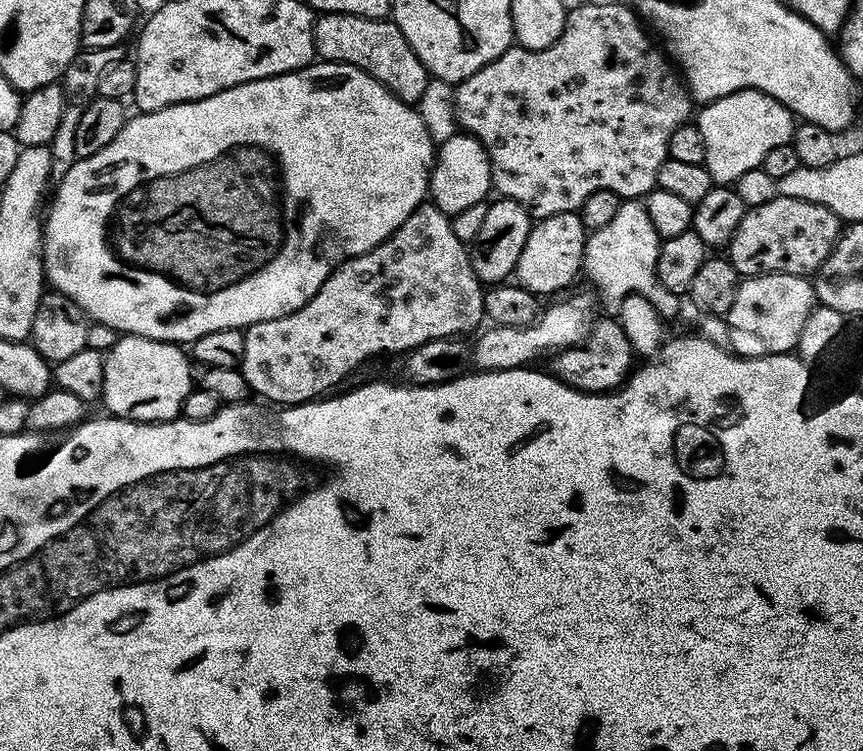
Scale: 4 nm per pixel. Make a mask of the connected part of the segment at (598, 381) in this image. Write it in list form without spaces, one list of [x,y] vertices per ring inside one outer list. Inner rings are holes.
[[[597,319],[592,325],[592,333],[583,344],[575,348],[563,349],[551,357],[551,375],[562,383],[577,388],[579,392],[610,392],[620,387],[633,371],[634,353],[624,325],[619,319]]]

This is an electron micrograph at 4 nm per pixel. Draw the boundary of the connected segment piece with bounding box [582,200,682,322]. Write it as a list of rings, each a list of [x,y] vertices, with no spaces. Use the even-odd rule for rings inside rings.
[[[638,200],[623,201],[609,225],[587,235],[583,273],[604,297],[616,302],[630,295],[646,297],[660,318],[671,322],[679,314],[682,300],[670,293],[657,278],[660,241],[643,203]]]

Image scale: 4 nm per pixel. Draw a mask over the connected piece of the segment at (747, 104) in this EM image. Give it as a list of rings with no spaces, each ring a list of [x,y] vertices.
[[[752,88],[723,96],[721,100],[714,100],[711,104],[705,104],[699,109],[699,112],[698,123],[702,130],[702,142],[706,142],[706,158],[703,165],[712,175],[713,181],[720,186],[735,185],[738,177],[746,174],[746,170],[761,167],[766,154],[770,154],[770,150],[774,150],[774,146],[789,143],[794,131],[794,117],[788,111],[788,107],[782,102],[778,102],[773,96],[767,96],[764,92],[755,92]]]

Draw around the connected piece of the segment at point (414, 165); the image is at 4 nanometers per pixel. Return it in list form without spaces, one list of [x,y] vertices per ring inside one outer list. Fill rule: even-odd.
[[[316,62],[299,72],[287,72],[285,76],[271,76],[265,80],[251,80],[245,84],[236,84],[232,88],[227,88],[201,100],[191,100],[185,104],[171,104],[157,112],[140,112],[124,123],[122,130],[118,130],[118,138],[114,138],[114,142],[110,142],[110,146],[106,146],[106,150],[98,150],[98,154],[90,154],[90,158],[76,159],[74,166],[70,166],[70,170],[66,170],[66,178],[62,178],[55,185],[56,193],[54,193],[54,188],[50,196],[50,203],[46,208],[46,219],[42,224],[44,230],[44,275],[47,283],[55,291],[74,298],[74,302],[78,302],[78,306],[82,306],[84,313],[95,323],[114,326],[117,333],[120,334],[145,336],[151,340],[167,340],[169,344],[188,346],[192,341],[202,338],[202,334],[210,334],[214,330],[226,330],[227,328],[243,330],[250,324],[266,322],[270,318],[285,316],[298,310],[306,302],[310,302],[310,298],[314,298],[314,294],[318,294],[322,282],[326,282],[326,278],[330,278],[332,271],[342,261],[347,260],[350,256],[366,254],[370,250],[374,250],[374,246],[378,246],[383,240],[390,238],[390,234],[394,234],[394,230],[398,230],[398,226],[402,226],[402,222],[406,222],[406,218],[410,218],[410,214],[415,208],[425,203],[428,196],[428,178],[432,175],[433,159],[434,145],[417,109],[413,105],[402,103],[393,92],[387,92],[373,76],[369,76],[367,72],[358,70],[349,64]]]

